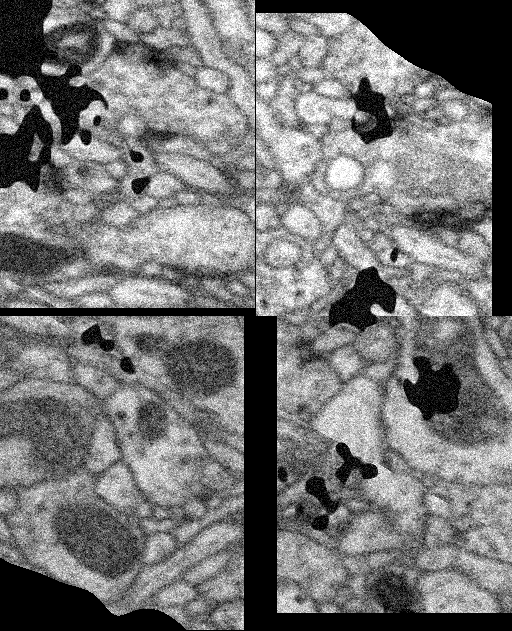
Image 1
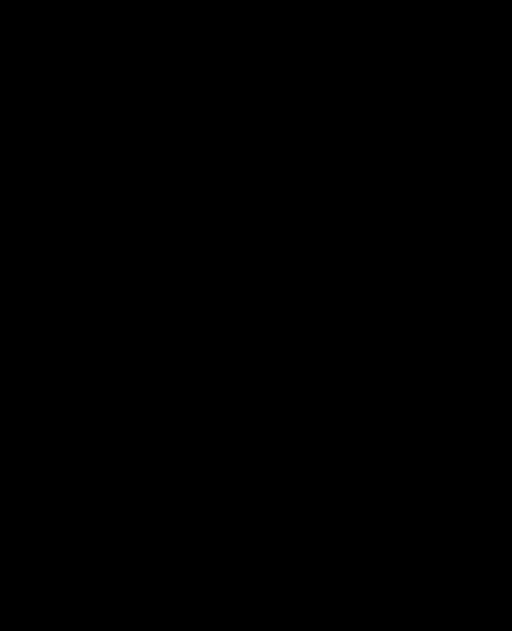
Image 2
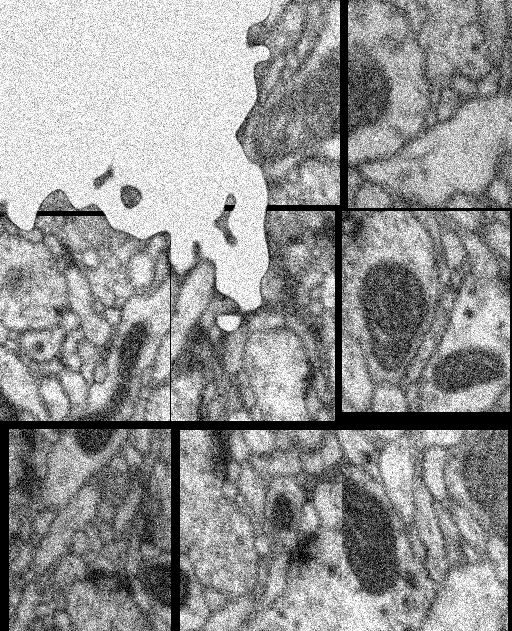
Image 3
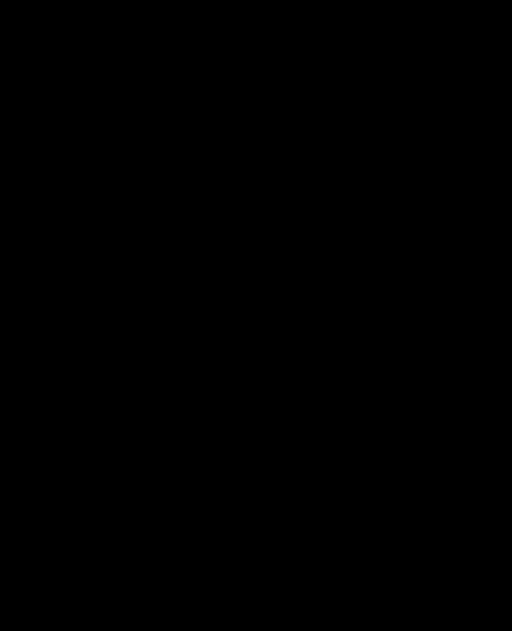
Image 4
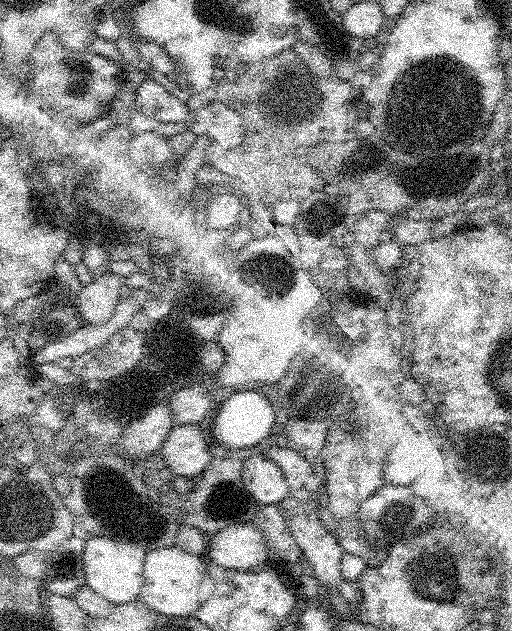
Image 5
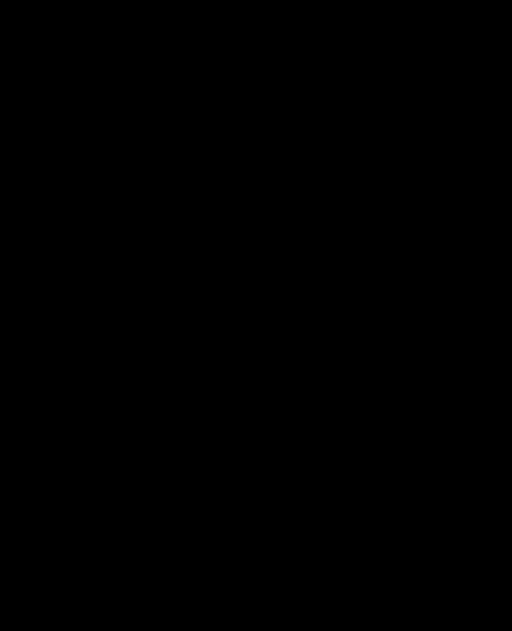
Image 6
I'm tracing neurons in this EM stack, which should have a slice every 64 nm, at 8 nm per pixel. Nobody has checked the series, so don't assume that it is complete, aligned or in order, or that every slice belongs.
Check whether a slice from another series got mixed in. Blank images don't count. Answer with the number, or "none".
5

